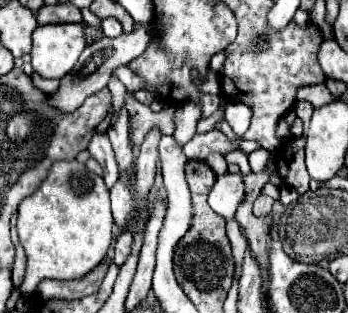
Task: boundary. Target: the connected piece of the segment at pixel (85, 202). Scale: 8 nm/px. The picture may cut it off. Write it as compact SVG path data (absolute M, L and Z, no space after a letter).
M56 161L48 173L48 179L26 197L18 207L18 237L28 257L26 277L22 283L22 293L32 295L42 279L78 279L90 273L108 253L112 243L112 213L110 213L110 197L104 179L86 169L84 163L74 161Z

